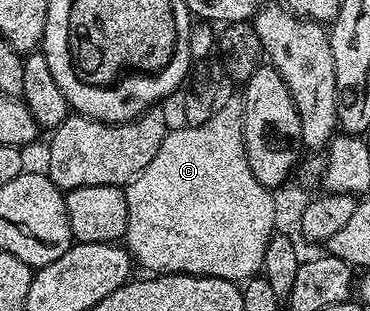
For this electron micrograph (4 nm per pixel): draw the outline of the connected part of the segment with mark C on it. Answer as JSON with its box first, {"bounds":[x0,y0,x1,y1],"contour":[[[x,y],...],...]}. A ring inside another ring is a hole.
{"bounds":[124,97,276,283],"contour":[[[239,97],[228,98],[224,106],[217,105],[206,124],[198,127],[181,125],[181,130],[169,129],[162,140],[162,148],[158,148],[158,156],[142,168],[142,172],[134,181],[128,183],[124,190],[128,205],[128,233],[126,235],[126,249],[132,255],[137,267],[145,266],[145,271],[153,275],[162,274],[197,274],[199,278],[221,278],[227,282],[243,283],[245,280],[259,275],[264,269],[266,248],[271,241],[276,226],[276,202],[272,199],[273,191],[256,179],[248,163],[246,148],[244,147],[244,104]]]}

